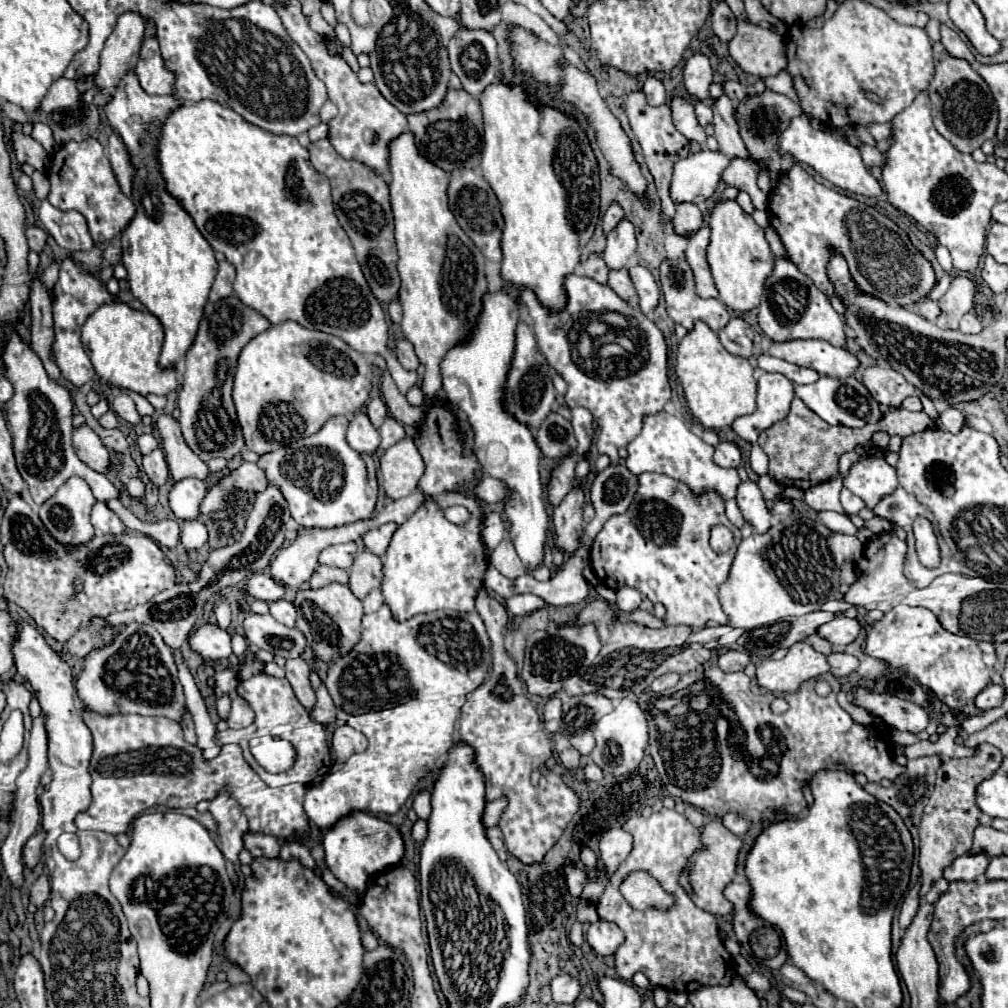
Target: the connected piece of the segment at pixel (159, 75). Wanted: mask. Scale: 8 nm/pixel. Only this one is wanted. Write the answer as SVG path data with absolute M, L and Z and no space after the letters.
M146 37L142 43L142 55L136 65L136 75L140 85L150 95L174 95L174 73L166 69L160 55L160 45L156 37Z

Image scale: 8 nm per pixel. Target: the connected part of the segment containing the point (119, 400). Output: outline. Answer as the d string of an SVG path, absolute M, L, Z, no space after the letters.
M118 393L118 395L114 397L114 401L112 401L112 411L114 411L118 417L126 419L128 423L132 423L132 425L142 425L142 415L136 411L132 399L130 399L126 393Z

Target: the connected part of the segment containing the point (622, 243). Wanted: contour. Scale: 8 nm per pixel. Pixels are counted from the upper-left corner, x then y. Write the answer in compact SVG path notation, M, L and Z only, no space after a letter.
M622 219L622 223L608 233L606 237L606 251L604 251L604 263L610 271L614 269L622 269L628 261L630 255L634 255L636 251L636 235L634 235L634 225L626 219Z

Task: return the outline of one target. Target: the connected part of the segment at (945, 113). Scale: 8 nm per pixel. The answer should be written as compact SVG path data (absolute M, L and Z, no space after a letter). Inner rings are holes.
M934 43L934 65L936 75L928 87L932 99L932 117L936 131L946 137L958 151L972 153L986 139L996 137L998 125L998 107L990 93L988 83L972 69L972 65L964 59L954 59L946 53L944 47ZM940 95L940 99L938 99Z

